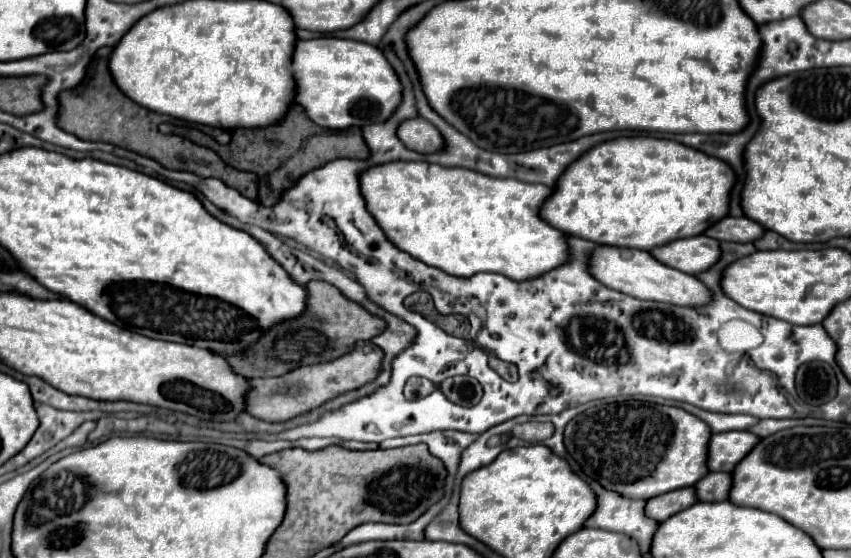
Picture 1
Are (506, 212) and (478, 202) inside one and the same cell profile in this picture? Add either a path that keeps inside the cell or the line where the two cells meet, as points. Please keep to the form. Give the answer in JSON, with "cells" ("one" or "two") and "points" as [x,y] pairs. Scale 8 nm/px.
{"cells":"one","points":[[501,209],[494,213]]}

